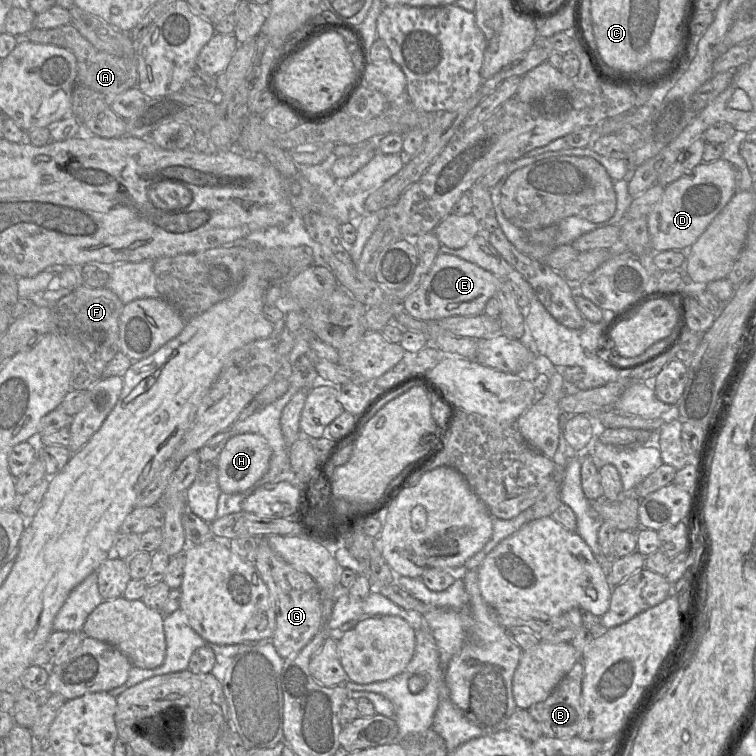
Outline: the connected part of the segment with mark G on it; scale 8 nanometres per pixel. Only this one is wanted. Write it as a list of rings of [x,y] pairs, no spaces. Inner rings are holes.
[[[257,537],[254,566],[267,586],[275,612],[271,643],[283,658],[294,657],[320,631],[321,591],[312,577],[296,570],[271,550],[266,537]]]

